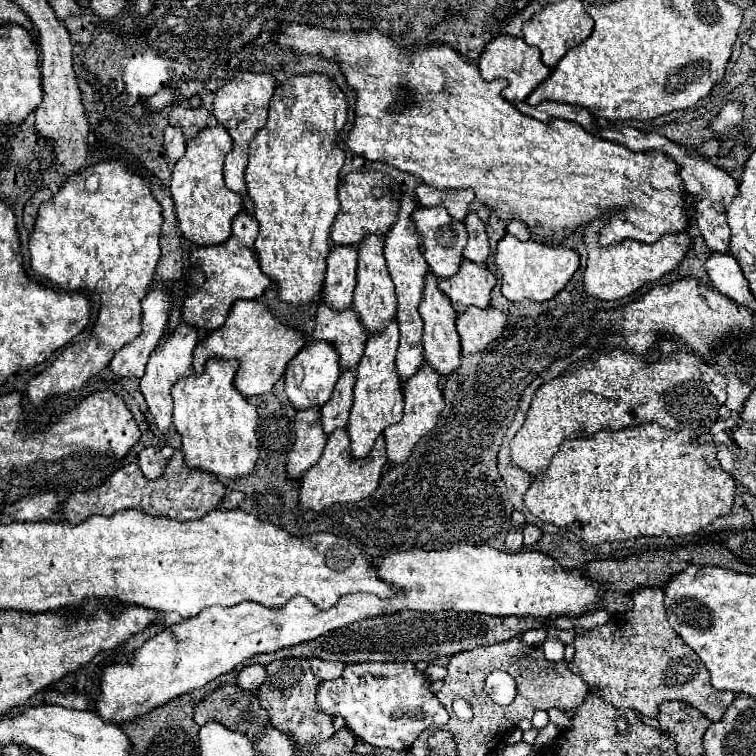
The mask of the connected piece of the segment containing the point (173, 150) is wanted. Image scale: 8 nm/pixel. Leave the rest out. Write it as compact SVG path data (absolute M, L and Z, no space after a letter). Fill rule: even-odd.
M168 126L166 132L164 132L164 154L166 154L166 160L170 164L176 164L186 152L186 142L180 134L180 130Z

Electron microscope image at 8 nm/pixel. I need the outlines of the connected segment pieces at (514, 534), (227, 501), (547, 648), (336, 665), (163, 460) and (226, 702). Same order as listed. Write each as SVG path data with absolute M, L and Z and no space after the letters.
M520 530L508 532L508 536L506 536L506 548L508 548L510 552L522 550L522 532L520 532Z
M230 492L230 494L226 494L226 498L224 498L224 502L222 502L222 508L234 510L234 508L238 508L244 500L246 500L246 494L242 494L242 492Z
M546 640L544 642L544 656L546 656L546 660L562 662L562 658L564 658L564 644L558 642L558 640Z
M308 658L310 662L310 668L314 672L314 676L320 680L320 682L326 682L326 680L334 680L342 674L344 670L344 664L342 662L328 662L328 660L320 660L320 658Z
M150 446L138 454L138 466L142 474L148 480L156 480L162 476L162 472L168 466L168 460L172 458L172 448L170 446Z
M226 684L214 688L200 704L194 706L194 722L204 724L208 720L222 722L224 726L242 734L260 734L262 728L270 726L268 714L260 708L256 692Z

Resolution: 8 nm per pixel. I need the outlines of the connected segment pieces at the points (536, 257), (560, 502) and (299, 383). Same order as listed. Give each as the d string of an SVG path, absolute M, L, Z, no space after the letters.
M506 234L496 248L496 264L502 270L502 294L512 300L534 300L534 302L546 302L552 300L576 274L580 268L580 256L576 250L566 246L550 246L536 240L518 240L512 234Z
M654 422L624 430L600 430L590 438L574 438L560 446L548 470L534 478L524 494L524 506L542 522L566 528L596 546L602 542L624 542L640 536L686 536L696 534L716 518L728 516L734 502L734 478L720 468L716 448L708 432L666 430Z
M312 340L288 364L284 390L286 390L290 402L294 404L296 410L322 406L330 398L330 394L332 394L332 390L334 390L334 386L336 386L336 382L340 378L340 372L342 370L340 370L340 358L338 358L336 346L330 344L330 342Z

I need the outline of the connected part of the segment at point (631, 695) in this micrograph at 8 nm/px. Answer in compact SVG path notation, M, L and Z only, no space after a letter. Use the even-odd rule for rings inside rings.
M658 588L636 590L632 600L634 608L630 612L614 614L608 624L576 636L576 654L570 662L570 670L580 674L594 694L616 708L628 706L640 710L648 718L658 718L660 704L678 700L694 706L712 722L718 722L734 694L710 686L710 676L706 674L702 660L668 624L664 592Z

